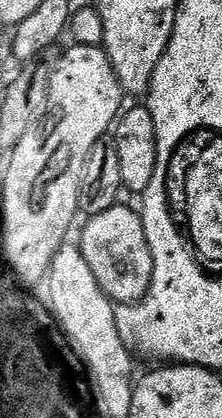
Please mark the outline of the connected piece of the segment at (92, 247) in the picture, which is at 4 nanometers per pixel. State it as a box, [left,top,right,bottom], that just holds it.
[80,206,152,304]

